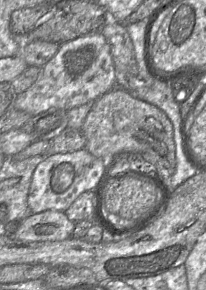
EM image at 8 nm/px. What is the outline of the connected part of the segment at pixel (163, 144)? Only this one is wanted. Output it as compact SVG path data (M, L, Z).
M114 87L94 101L81 131L85 147L95 157L109 165L120 159L143 157L153 167L152 172L170 179L175 171L175 142L173 125L166 114L154 105L137 99L124 89Z

